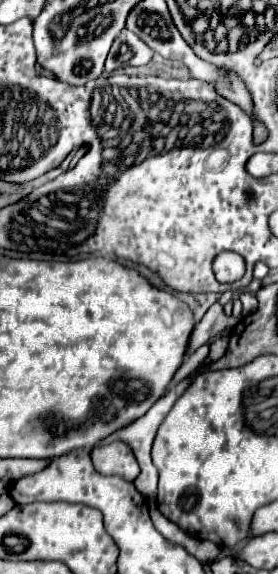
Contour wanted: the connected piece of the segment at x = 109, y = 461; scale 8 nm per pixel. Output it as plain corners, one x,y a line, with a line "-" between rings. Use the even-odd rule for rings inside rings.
114,441
110,445
96,447
92,451
92,463
98,473
104,475
120,475
126,481
134,481
140,473
134,451
124,441

